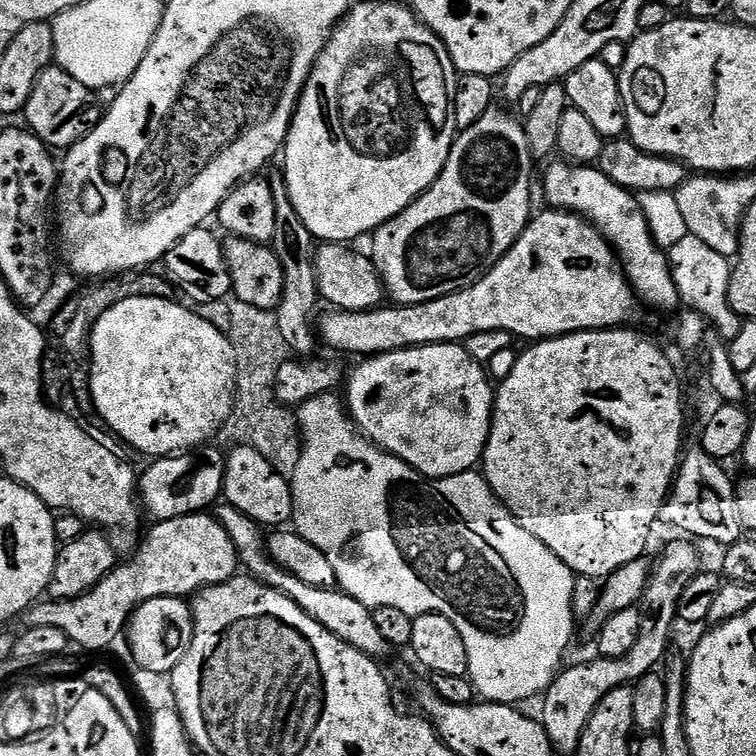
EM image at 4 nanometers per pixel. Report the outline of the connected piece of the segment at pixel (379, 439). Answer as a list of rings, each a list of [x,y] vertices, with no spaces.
[[[463,343],[423,344],[420,348],[370,356],[357,364],[360,365],[346,376],[346,407],[353,424],[373,444],[402,458],[402,462],[431,480],[471,472],[481,463],[492,425],[494,384],[485,365],[470,355]]]

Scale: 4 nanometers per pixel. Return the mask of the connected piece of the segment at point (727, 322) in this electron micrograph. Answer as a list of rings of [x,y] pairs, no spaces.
[[[692,234],[684,236],[667,251],[666,255],[681,305],[708,320],[713,326],[715,335],[717,332],[719,335],[717,337],[723,343],[733,341],[744,320],[728,305],[729,278],[732,276],[732,264],[729,257],[716,252]]]

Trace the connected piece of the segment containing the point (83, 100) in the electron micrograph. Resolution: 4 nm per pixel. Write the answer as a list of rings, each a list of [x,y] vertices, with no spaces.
[[[53,66],[38,74],[38,80],[30,90],[30,98],[26,102],[22,116],[23,119],[28,119],[27,127],[43,144],[48,145],[49,149],[67,150],[84,139],[84,135],[91,132],[100,121],[102,104],[98,96],[96,101],[96,96],[97,93],[82,86],[78,78],[70,78],[66,70]]]

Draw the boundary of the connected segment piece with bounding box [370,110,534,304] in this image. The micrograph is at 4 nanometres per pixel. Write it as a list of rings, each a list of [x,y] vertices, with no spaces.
[[[489,110],[486,114],[482,114],[482,118],[478,118],[478,122],[474,122],[474,126],[463,129],[452,142],[452,149],[446,158],[446,162],[442,166],[442,170],[438,174],[436,181],[421,194],[413,204],[406,206],[406,210],[402,210],[394,218],[390,218],[387,222],[371,233],[372,249],[370,255],[372,264],[375,266],[380,281],[384,283],[384,291],[395,303],[398,304],[421,304],[422,302],[430,302],[434,298],[442,298],[446,294],[456,292],[460,288],[468,288],[476,280],[480,279],[492,265],[497,264],[507,252],[512,249],[514,242],[523,234],[524,228],[528,225],[532,208],[532,163],[534,157],[528,146],[528,139],[524,133],[523,123],[515,115],[507,116],[504,112],[496,112],[497,110]]]

